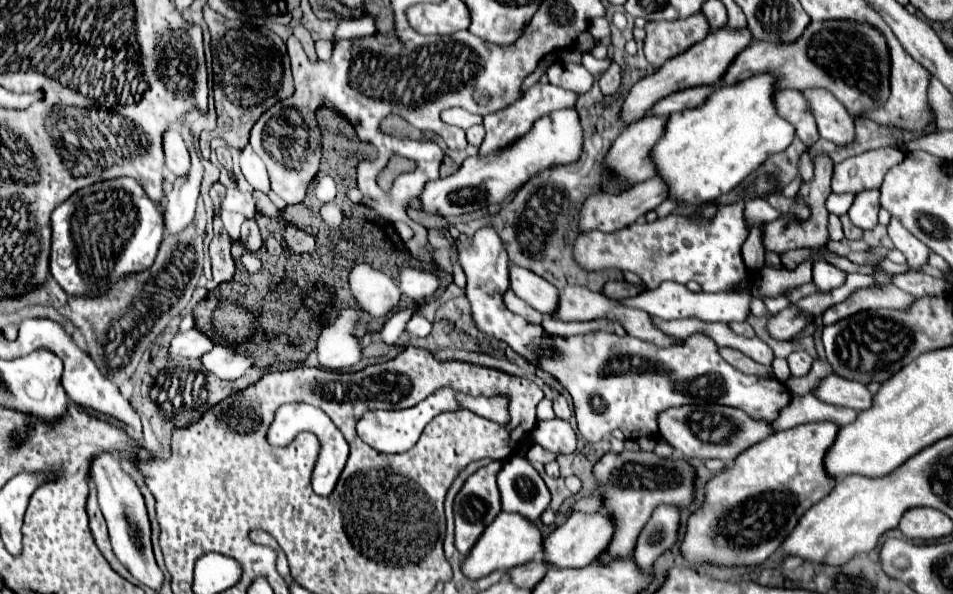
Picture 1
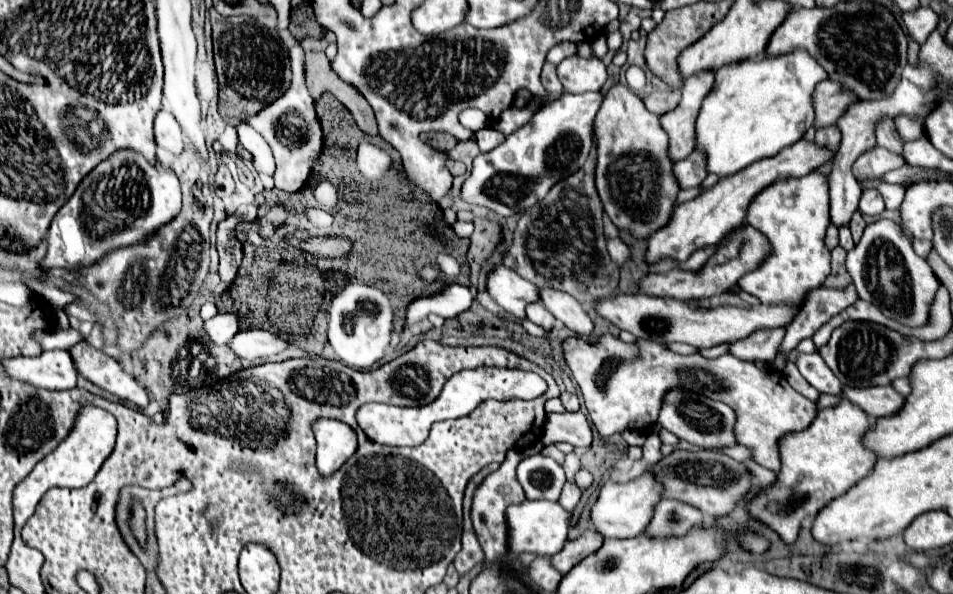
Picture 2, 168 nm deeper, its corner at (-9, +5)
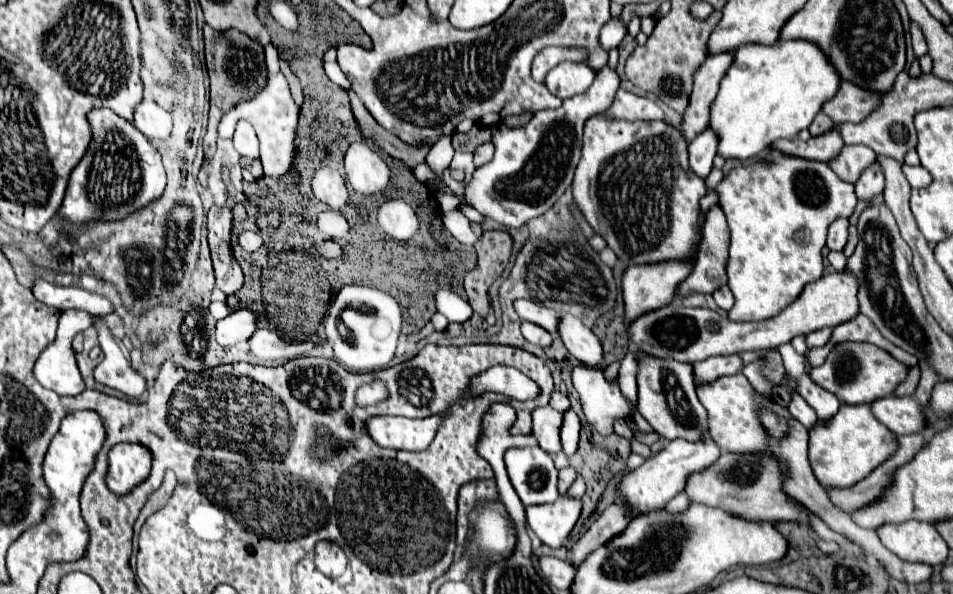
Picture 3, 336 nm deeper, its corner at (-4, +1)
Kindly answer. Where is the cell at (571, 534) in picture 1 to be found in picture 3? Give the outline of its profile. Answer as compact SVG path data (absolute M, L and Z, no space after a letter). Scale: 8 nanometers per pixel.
M708 434L708 438L702 438L700 442L688 442L688 440L676 438L676 440L668 442L668 446L664 446L664 450L650 456L640 468L628 472L622 478L618 498L620 500L624 498L628 502L634 516L650 512L650 510L666 508L668 500L672 496L676 496L686 486L688 474L694 474L698 470L706 470L706 466L712 466L712 462L716 462L716 458L720 458L720 454L722 454L722 450L710 434Z

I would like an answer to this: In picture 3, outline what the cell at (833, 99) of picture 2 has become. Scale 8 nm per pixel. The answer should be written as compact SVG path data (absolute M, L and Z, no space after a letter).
M842 82L836 96L824 102L822 112L826 112L834 124L840 122L862 122L876 106L880 106L884 94L872 94L870 90L860 90L852 82Z

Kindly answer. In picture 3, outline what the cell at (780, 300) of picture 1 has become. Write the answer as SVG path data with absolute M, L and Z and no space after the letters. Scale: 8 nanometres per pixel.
M770 150L770 156L770 160L762 158L752 166L736 166L714 188L732 232L730 260L726 268L728 286L736 296L736 304L728 312L732 322L750 322L750 318L768 320L770 316L776 316L800 296L808 282L820 278L824 272L820 250L826 244L828 226L838 218L850 218L858 202L854 186L840 180L826 162L786 156L776 150Z

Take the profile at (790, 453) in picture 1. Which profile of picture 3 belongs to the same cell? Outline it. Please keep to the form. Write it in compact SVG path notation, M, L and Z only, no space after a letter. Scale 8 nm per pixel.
M870 404L840 406L838 414L828 422L818 422L810 430L810 464L824 488L848 488L868 476L884 458L892 456L896 450L896 436L876 420Z

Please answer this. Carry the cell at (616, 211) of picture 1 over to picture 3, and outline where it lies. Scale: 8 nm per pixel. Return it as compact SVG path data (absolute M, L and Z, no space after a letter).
M706 128L702 134L698 134L696 140L690 142L690 166L700 176L706 178L712 170L712 160L716 156L716 134L712 134L712 128Z

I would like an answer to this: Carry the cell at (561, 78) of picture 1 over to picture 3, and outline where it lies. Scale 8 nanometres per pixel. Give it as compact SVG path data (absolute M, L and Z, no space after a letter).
M562 62L552 68L544 80L546 88L558 98L572 98L586 92L594 82L594 72L580 62Z

